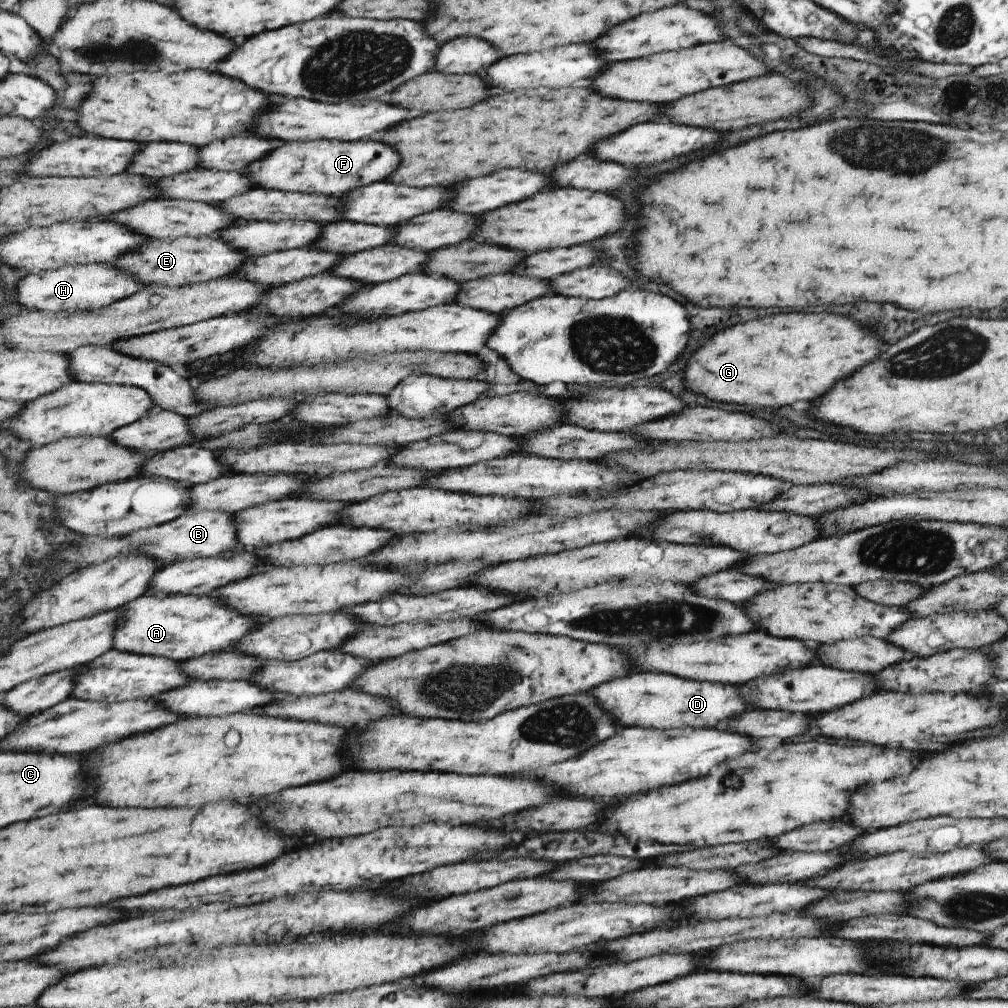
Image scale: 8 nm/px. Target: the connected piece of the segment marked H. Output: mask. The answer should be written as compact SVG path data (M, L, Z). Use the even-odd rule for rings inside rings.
M89 263L63 265L57 270L43 271L40 273L28 273L17 282L17 288L13 290L13 308L27 310L49 311L96 311L113 302L117 302L139 292L143 284L139 284L129 274L123 274L119 270L113 270L111 264Z

